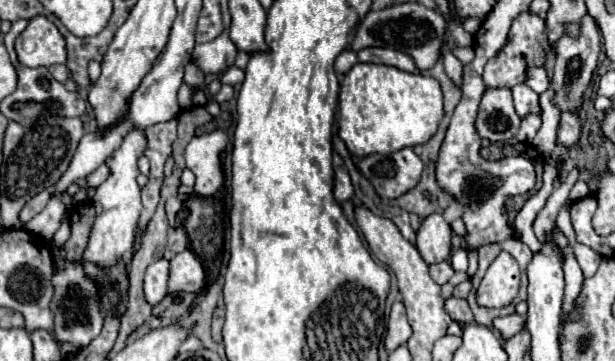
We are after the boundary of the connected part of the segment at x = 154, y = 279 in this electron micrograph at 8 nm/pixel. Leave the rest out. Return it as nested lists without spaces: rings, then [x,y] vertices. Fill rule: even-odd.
[[[166,258],[148,266],[144,276],[144,294],[148,304],[158,304],[168,294],[168,270],[170,262]]]

